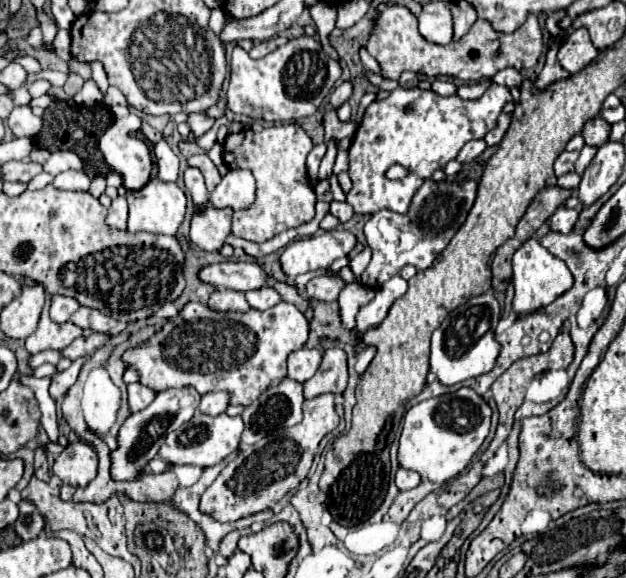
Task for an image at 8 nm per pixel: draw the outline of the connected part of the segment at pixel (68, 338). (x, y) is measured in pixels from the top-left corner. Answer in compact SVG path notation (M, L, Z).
M46 292L46 302L38 328L34 334L30 334L26 338L26 350L30 354L38 354L44 350L64 350L66 346L70 346L76 338L82 336L82 328L78 328L74 322L64 322L64 324L56 324L52 322L49 316L49 308L51 295Z

